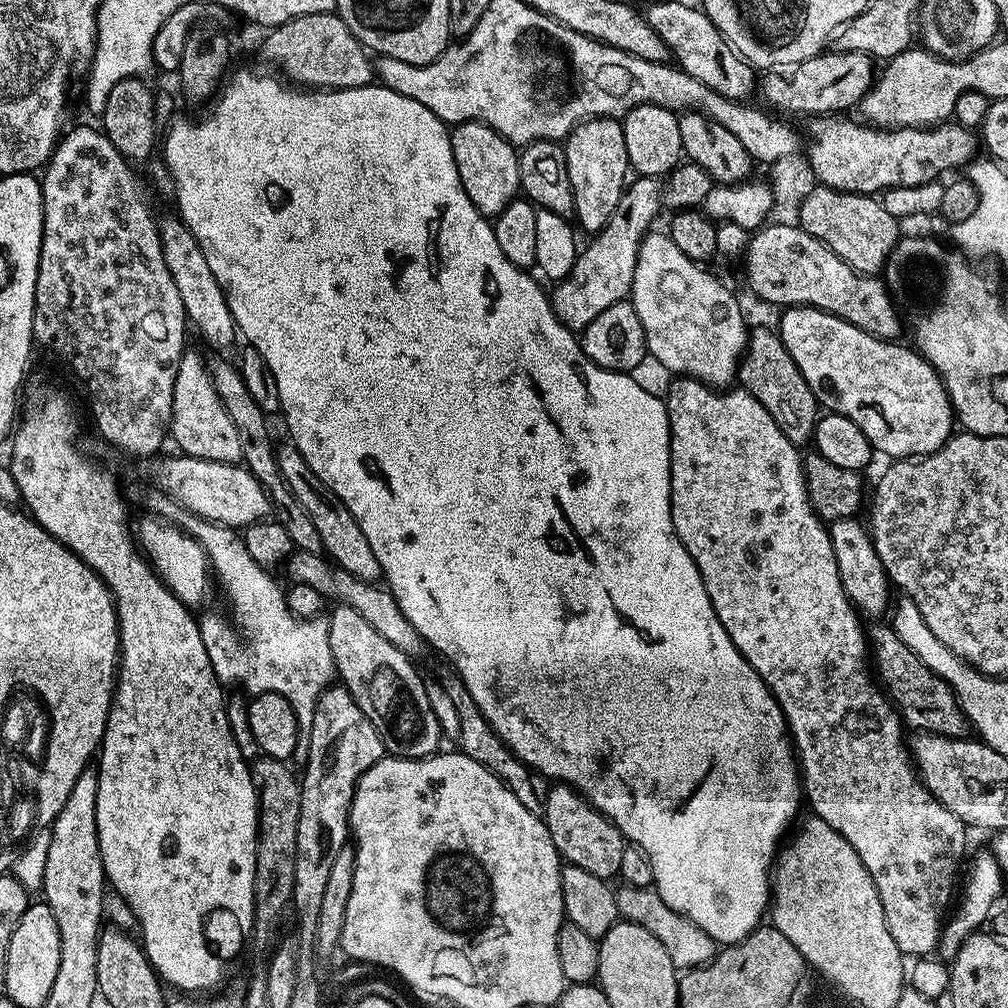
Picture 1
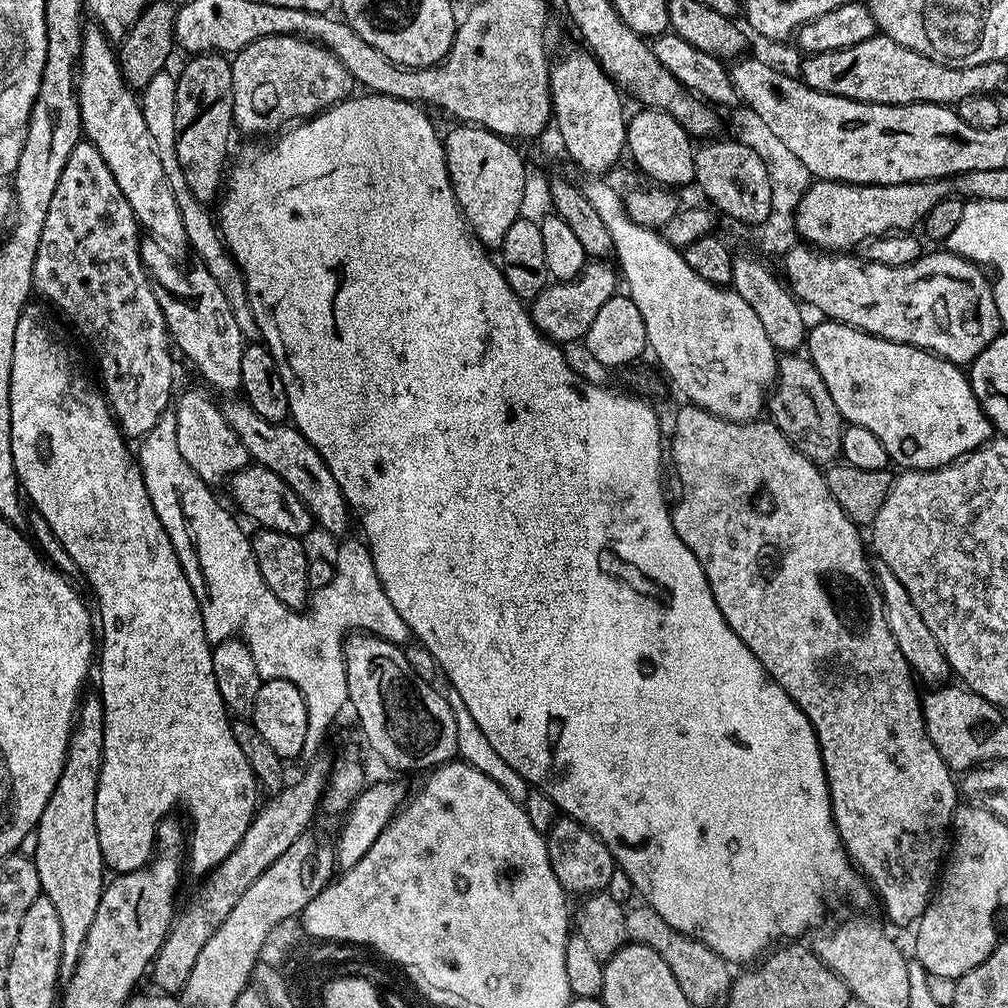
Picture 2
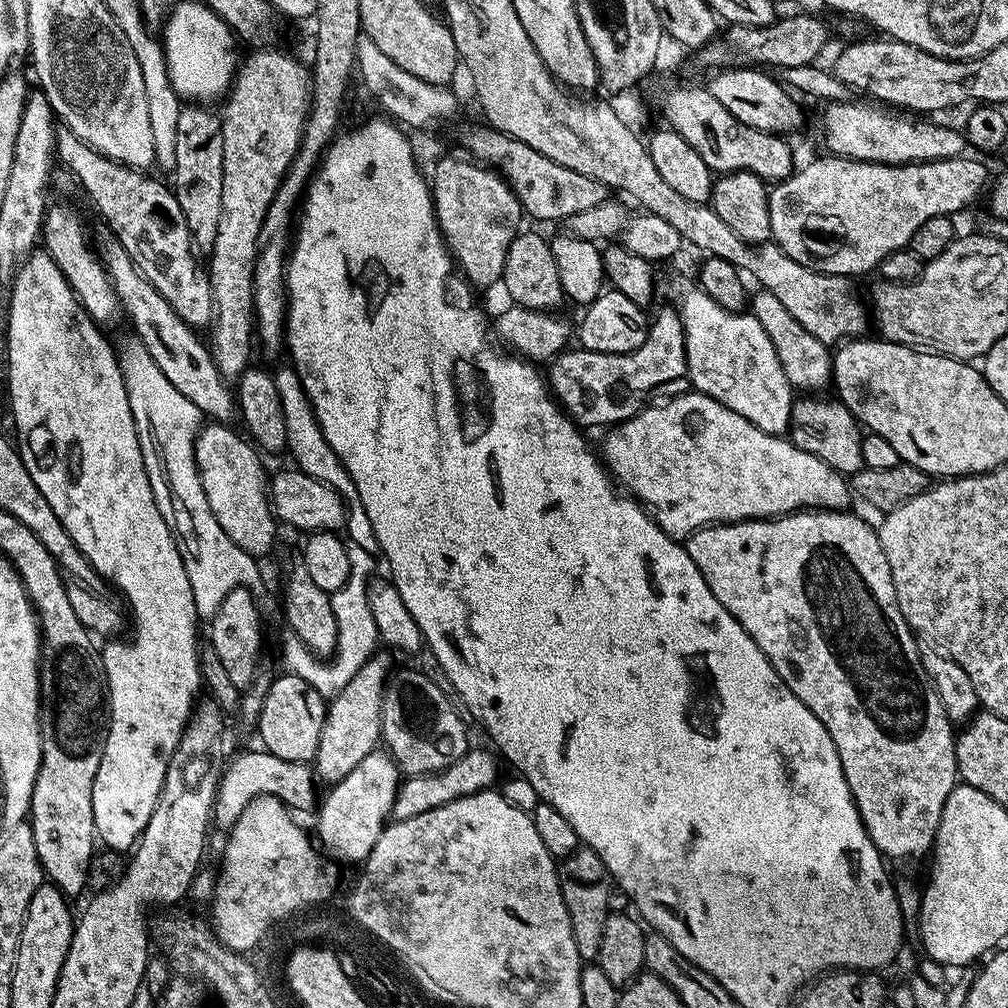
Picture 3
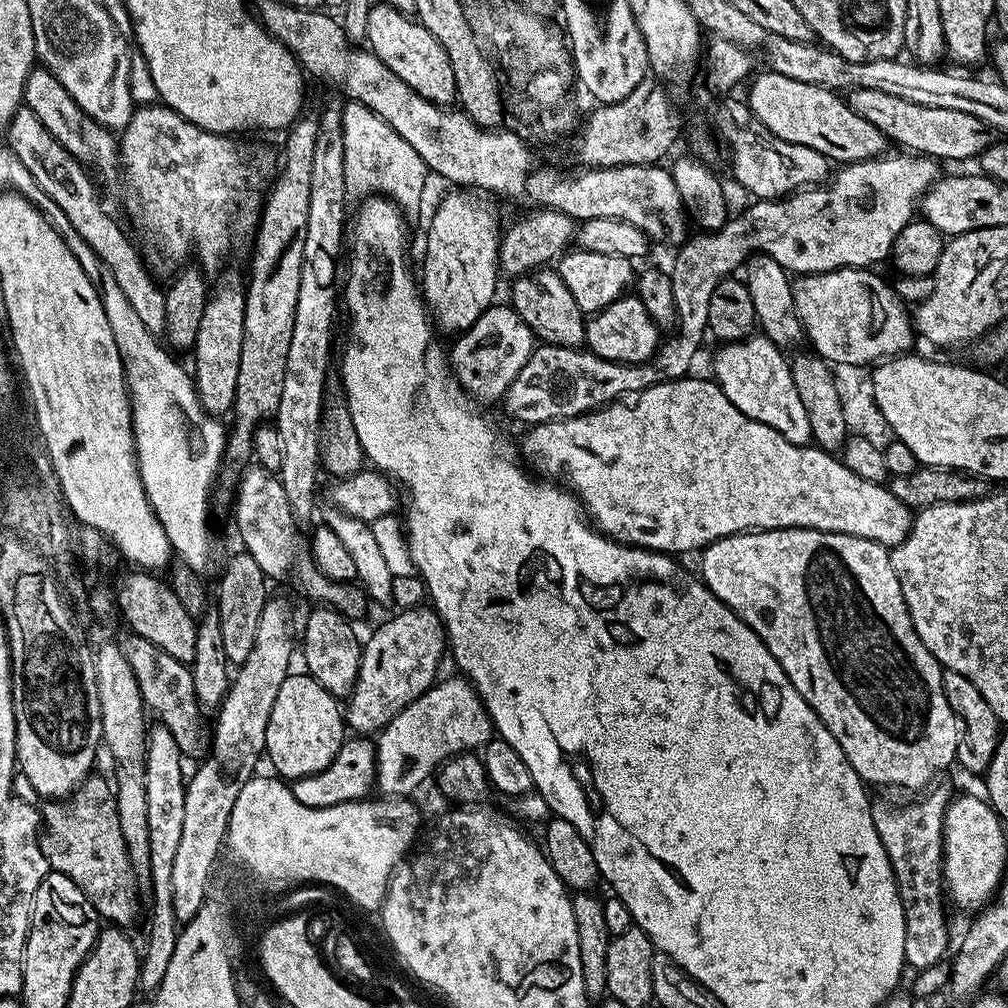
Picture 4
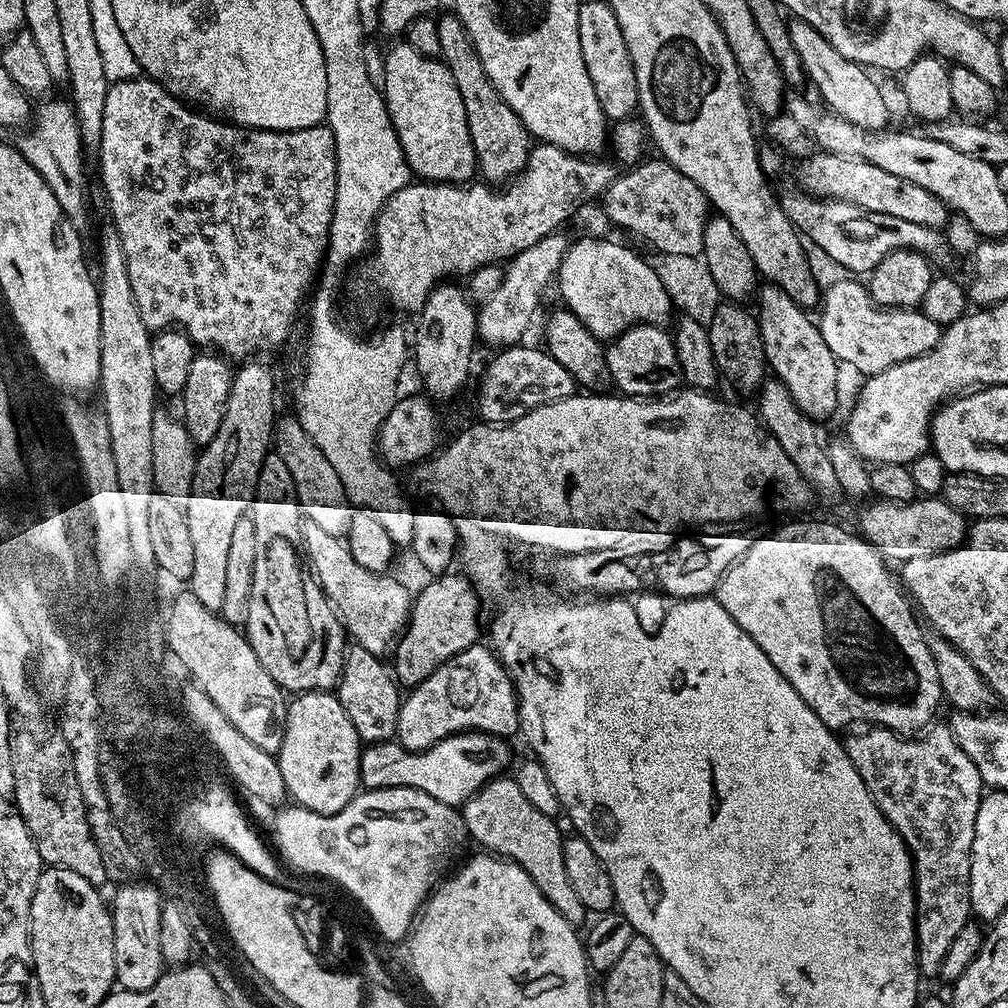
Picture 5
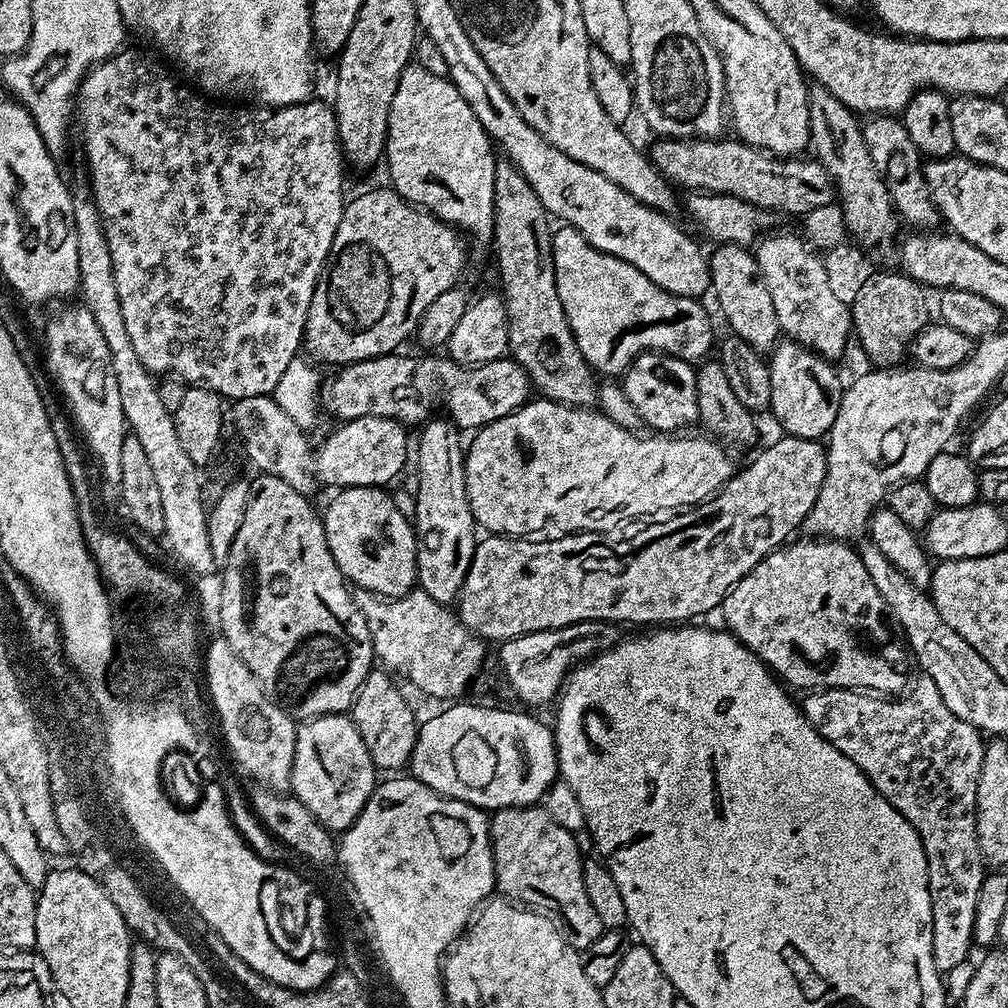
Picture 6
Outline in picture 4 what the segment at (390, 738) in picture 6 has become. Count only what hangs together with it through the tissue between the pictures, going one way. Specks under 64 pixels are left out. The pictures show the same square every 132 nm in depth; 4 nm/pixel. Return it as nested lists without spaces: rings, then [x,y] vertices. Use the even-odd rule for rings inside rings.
[[[316,606],[313,609],[304,620],[304,664],[308,667],[305,668],[307,675],[313,676],[332,696],[347,698],[352,695],[358,678],[361,637],[356,637],[352,629],[353,621],[335,608]]]

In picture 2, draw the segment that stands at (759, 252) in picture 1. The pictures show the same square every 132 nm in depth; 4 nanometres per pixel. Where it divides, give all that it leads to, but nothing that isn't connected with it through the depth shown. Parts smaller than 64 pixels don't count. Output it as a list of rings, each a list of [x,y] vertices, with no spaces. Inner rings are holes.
[[[803,242],[797,245],[797,248],[789,247],[782,256],[782,276],[787,287],[797,300],[805,305],[813,304],[821,312],[821,317],[837,324],[848,324],[890,342],[913,344],[961,366],[971,365],[972,360],[978,358],[978,354],[982,354],[982,350],[986,350],[1002,331],[989,273],[981,265],[958,254],[947,250],[925,251],[910,266],[882,266],[856,254],[821,254]]]

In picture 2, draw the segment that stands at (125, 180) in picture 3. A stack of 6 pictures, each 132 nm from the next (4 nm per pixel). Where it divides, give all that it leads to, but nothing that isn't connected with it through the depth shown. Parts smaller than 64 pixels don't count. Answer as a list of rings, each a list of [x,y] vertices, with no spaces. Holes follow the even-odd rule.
[[[150,238],[141,239],[140,257],[144,263],[144,269],[148,271],[148,278],[152,281],[152,289],[164,315],[168,335],[178,349],[179,355],[181,352],[204,375],[209,389],[217,388],[220,392],[232,392],[228,394],[239,393],[242,382],[242,354],[246,347],[246,341],[242,331],[238,330],[237,323],[234,322],[233,311],[230,310],[230,305],[226,302],[221,287],[203,266],[195,266],[196,268],[190,269],[189,272],[180,268],[181,261],[177,257],[171,256],[166,250],[162,250],[162,246],[158,246],[158,242],[154,242]]]

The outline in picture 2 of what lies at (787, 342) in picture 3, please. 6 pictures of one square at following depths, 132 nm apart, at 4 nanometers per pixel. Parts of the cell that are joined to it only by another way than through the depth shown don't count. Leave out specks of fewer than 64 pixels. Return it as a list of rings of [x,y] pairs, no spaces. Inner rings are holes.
[[[733,255],[732,283],[730,285],[732,291],[740,295],[742,302],[746,302],[746,306],[750,306],[750,310],[754,310],[758,322],[762,322],[762,330],[766,330],[766,338],[770,338],[777,353],[796,354],[806,344],[806,323],[804,324],[803,312],[805,309],[802,307],[801,301],[797,300],[785,287],[781,277],[776,276],[772,276],[771,270],[756,256]]]

